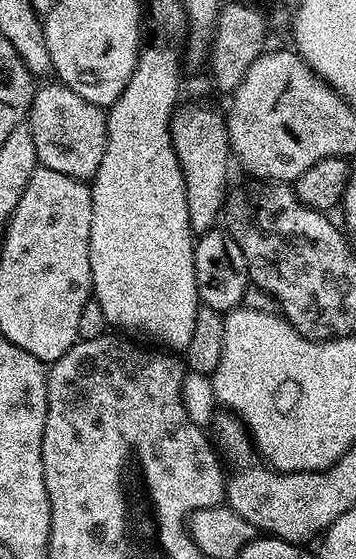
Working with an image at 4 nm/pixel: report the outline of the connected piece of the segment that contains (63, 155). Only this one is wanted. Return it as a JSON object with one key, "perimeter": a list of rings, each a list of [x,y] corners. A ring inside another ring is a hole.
{"perimeter":[[[59,81],[35,90],[26,124],[32,131],[39,166],[78,180],[91,180],[99,169],[107,146],[105,112]]]}

